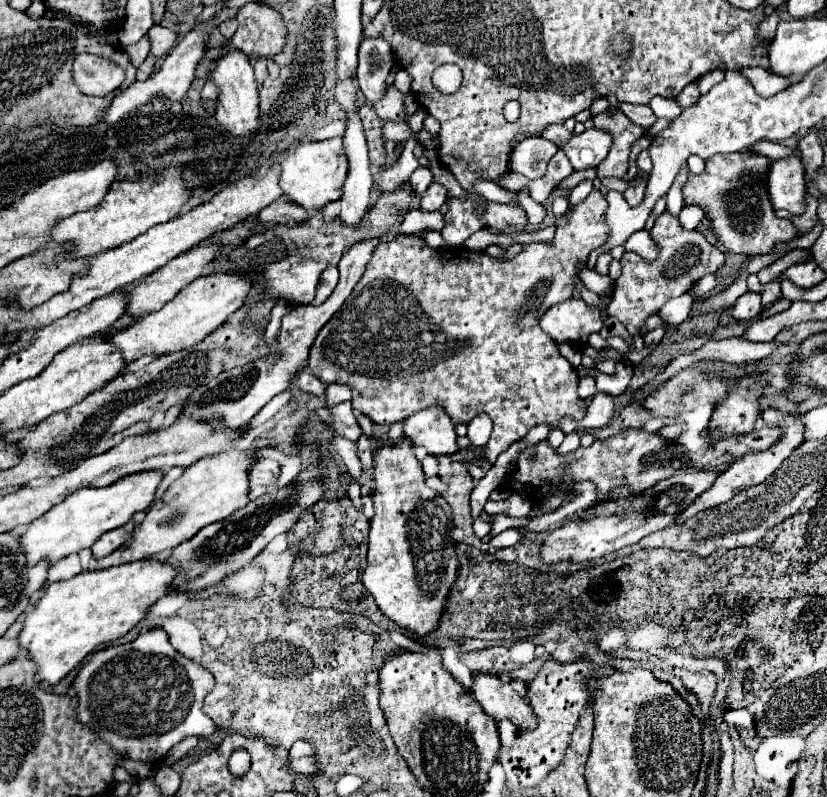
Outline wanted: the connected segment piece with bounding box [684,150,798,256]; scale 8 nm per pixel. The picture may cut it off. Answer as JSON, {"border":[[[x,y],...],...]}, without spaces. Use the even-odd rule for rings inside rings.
{"border":[[[746,150],[736,154],[716,154],[706,160],[706,170],[698,176],[688,174],[684,186],[684,202],[704,208],[706,218],[712,220],[712,230],[726,250],[736,254],[770,254],[778,242],[798,238],[798,230],[790,220],[774,216],[766,194],[766,170],[770,158],[752,156]]]}

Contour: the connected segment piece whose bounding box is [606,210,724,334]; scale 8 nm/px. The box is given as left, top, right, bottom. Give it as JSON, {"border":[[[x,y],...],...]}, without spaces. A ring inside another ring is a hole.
{"border":[[[668,210],[662,212],[654,228],[650,230],[652,238],[660,246],[660,256],[654,264],[644,264],[644,260],[636,254],[624,254],[622,256],[622,276],[614,282],[614,294],[612,302],[608,304],[606,312],[614,318],[618,318],[630,334],[640,330],[644,320],[650,314],[656,314],[664,302],[670,298],[682,296],[688,292],[702,276],[716,274],[724,266],[724,252],[716,246],[712,246],[704,234],[698,230],[684,230],[680,220],[672,216]]]}

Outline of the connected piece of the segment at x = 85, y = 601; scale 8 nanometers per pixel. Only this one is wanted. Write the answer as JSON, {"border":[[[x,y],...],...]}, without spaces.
{"border":[[[144,558],[106,570],[80,572],[70,580],[50,584],[34,610],[24,614],[24,628],[18,634],[20,648],[36,664],[36,682],[58,684],[98,646],[124,636],[144,618],[150,604],[172,592],[174,576],[172,566]]]}

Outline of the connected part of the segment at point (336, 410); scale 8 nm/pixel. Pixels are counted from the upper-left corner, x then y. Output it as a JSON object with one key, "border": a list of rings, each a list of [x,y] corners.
{"border":[[[342,402],[342,404],[332,406],[330,416],[332,416],[332,420],[328,422],[328,428],[334,434],[338,434],[342,438],[348,438],[348,440],[354,440],[354,442],[360,438],[362,430],[360,430],[360,426],[356,422],[356,416],[352,414],[350,402]]]}

